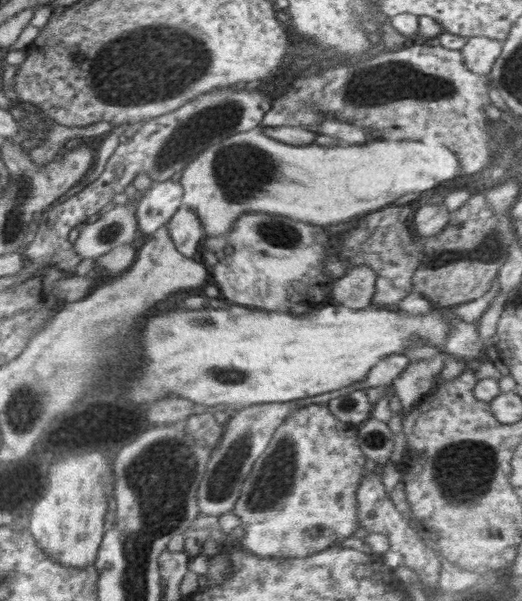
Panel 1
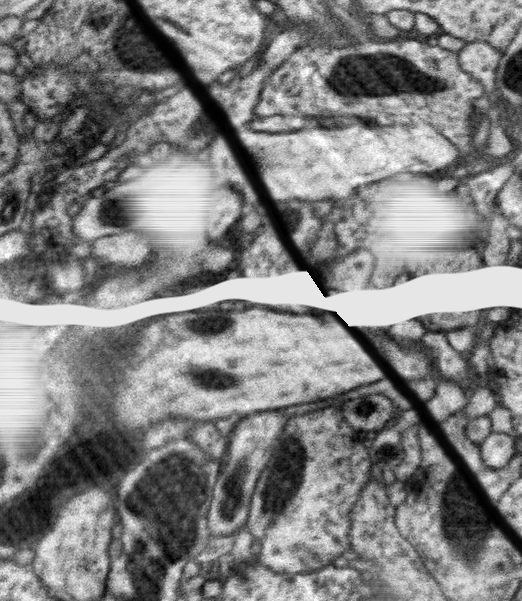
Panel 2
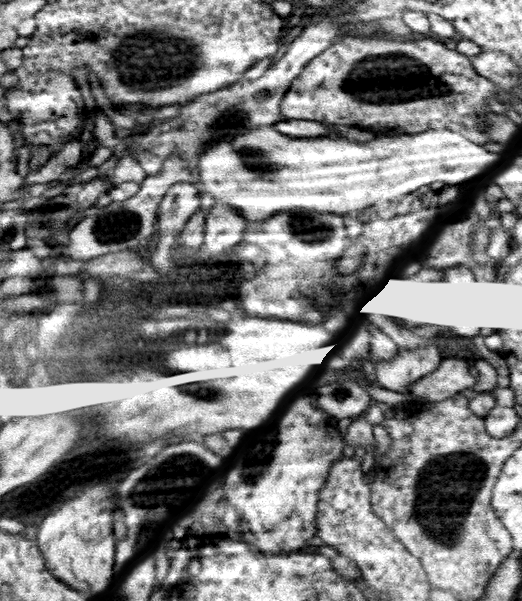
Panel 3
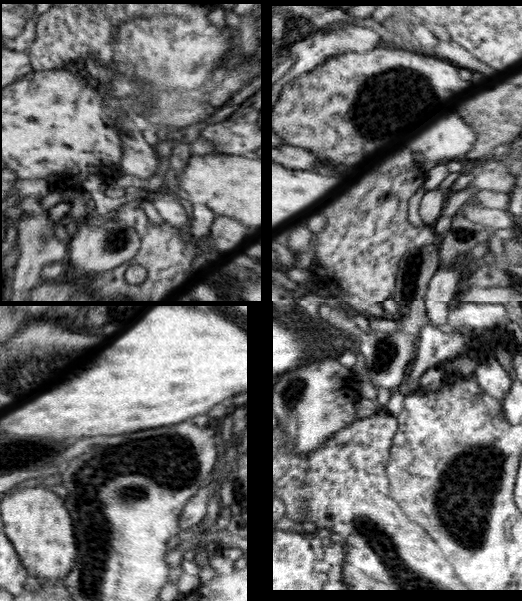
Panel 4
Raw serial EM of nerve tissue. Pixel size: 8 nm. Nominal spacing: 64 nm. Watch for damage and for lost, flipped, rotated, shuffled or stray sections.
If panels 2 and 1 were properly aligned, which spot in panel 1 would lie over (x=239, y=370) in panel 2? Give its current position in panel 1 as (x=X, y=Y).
(x=237, y=367)

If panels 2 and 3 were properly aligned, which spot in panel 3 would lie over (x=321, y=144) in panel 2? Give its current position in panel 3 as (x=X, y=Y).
(x=349, y=156)

